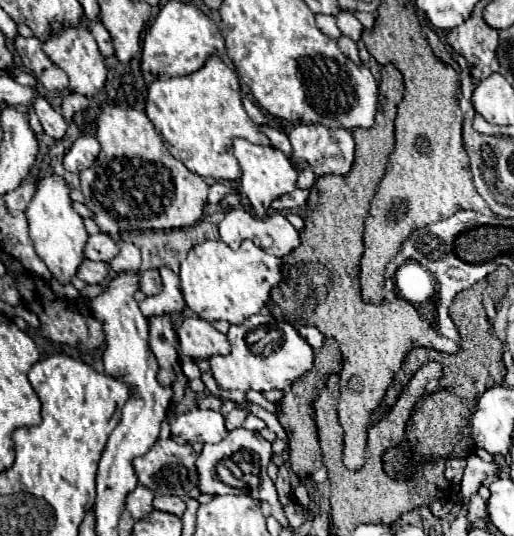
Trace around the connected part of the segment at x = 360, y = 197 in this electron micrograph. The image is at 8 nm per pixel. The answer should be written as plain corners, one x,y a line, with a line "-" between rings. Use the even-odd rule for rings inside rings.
393,64
383,66
375,126
352,131
355,162
349,174
317,178
307,200
309,214
305,218
305,230
301,232
301,244
291,254
283,256
283,278
271,292
271,298
283,310
285,320
295,326
315,326
323,336
333,336
339,342
343,368
339,380
341,396
337,412
345,430
343,464
349,470
359,470
363,466
369,418
383,400
409,350
415,346
435,348
445,354
455,354
459,350
457,342
439,336
431,322
425,320
407,300
397,298
395,302
385,305
367,304
363,302
359,290
359,262
365,250
363,222
369,214
369,202
385,174
385,164
395,146
393,122
397,102
403,98
403,90
401,72
-
323,206
327,208
321,212
319,208
-
313,210
317,210
317,216

